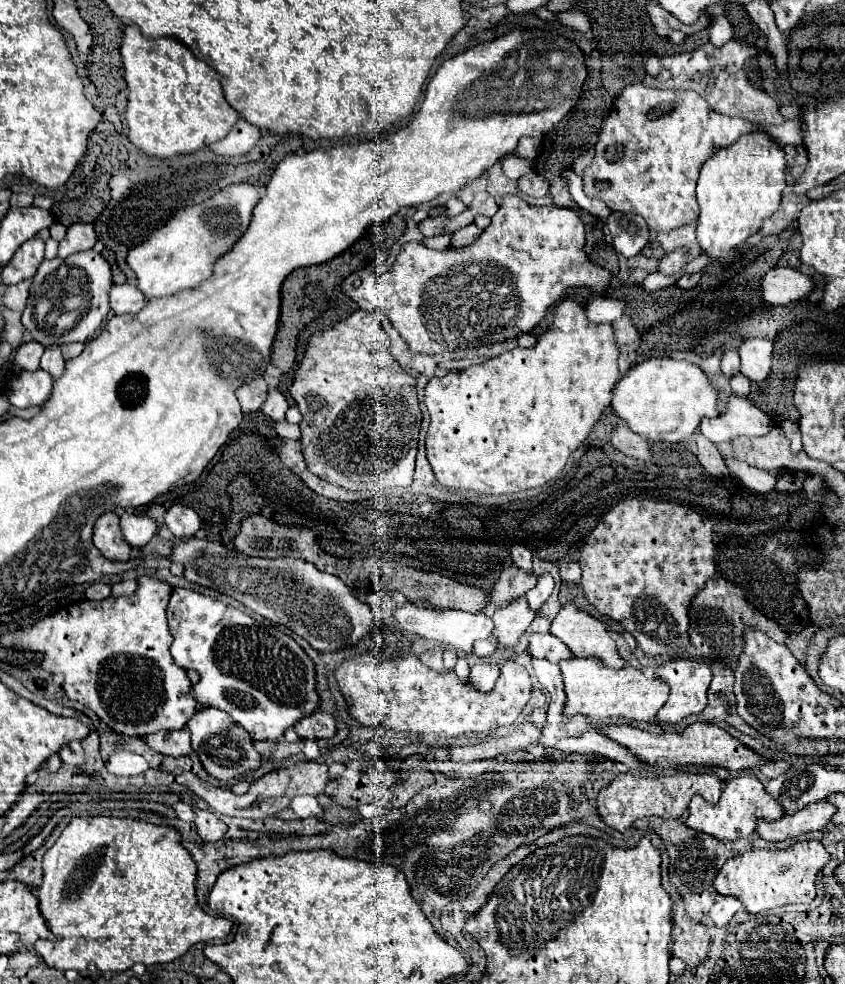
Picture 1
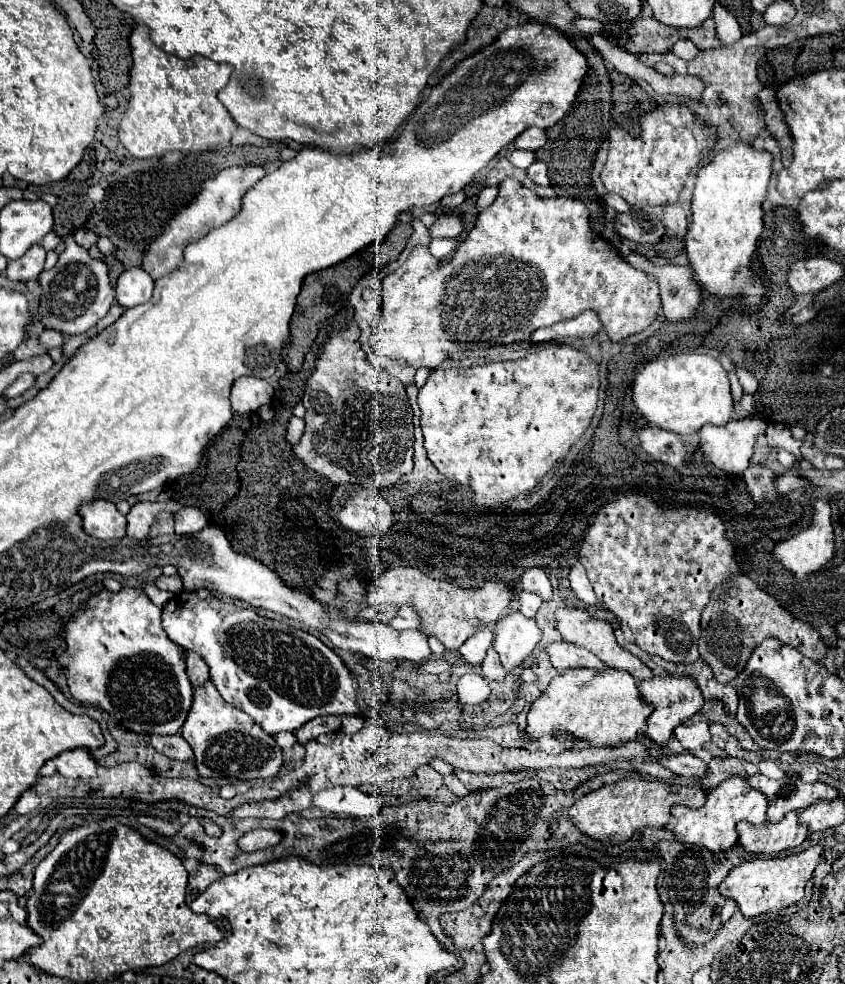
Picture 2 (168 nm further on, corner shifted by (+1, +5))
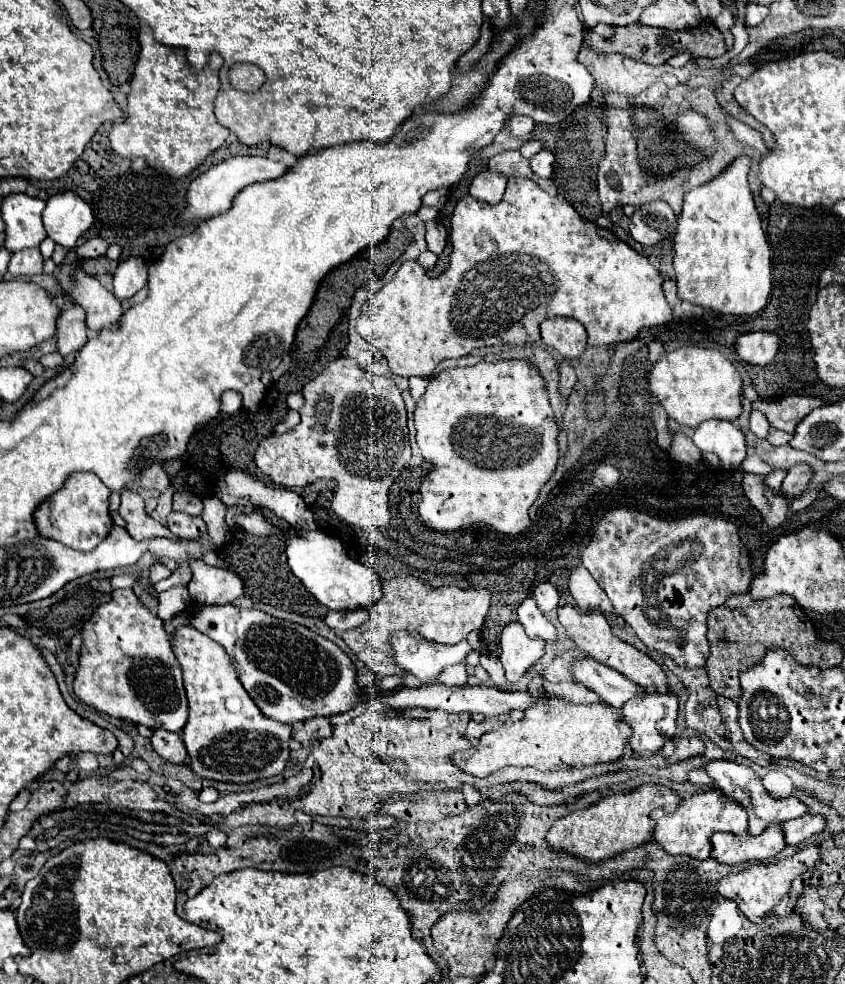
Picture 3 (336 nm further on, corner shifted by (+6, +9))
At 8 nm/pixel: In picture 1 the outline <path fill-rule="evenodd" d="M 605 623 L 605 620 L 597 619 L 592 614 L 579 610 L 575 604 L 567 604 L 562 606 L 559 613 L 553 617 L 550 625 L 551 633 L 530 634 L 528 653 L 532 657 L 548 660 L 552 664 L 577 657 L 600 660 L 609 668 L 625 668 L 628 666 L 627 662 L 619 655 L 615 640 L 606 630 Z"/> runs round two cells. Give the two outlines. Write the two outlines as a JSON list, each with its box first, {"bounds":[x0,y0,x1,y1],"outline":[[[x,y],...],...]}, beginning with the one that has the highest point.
[{"bounds":[550,604,628,668],"outline":[[[567,604],[567,606],[562,606],[559,613],[553,617],[550,631],[553,636],[571,649],[574,657],[597,659],[609,668],[625,668],[625,666],[628,666],[627,662],[619,655],[615,640],[609,635],[610,632],[606,630],[605,623],[605,620],[597,619],[592,614],[579,610],[575,604]]]},{"bounds":[528,633,574,664],"outline":[[[531,633],[528,639],[528,653],[532,657],[548,660],[552,664],[574,658],[571,649],[551,633]]]}]

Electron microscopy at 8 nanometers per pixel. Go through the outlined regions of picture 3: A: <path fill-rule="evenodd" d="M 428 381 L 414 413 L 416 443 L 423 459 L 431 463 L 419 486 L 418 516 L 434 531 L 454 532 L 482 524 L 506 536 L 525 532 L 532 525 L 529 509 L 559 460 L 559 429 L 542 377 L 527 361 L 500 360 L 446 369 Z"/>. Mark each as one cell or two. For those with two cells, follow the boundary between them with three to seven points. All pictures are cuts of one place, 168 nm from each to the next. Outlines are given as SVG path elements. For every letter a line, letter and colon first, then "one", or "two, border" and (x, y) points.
A: one

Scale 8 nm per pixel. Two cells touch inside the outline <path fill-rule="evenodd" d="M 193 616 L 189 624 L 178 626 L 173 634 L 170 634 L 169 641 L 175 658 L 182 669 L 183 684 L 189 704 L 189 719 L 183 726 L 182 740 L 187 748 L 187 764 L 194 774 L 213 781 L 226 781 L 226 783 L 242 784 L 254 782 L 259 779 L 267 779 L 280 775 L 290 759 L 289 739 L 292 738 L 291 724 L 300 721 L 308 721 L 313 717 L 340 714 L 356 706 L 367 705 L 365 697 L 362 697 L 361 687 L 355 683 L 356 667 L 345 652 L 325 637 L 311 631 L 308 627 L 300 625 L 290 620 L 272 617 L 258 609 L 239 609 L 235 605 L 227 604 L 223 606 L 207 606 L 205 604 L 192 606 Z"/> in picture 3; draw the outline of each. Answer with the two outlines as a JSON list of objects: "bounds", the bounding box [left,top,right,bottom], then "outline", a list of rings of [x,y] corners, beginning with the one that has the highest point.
[{"bounds":[192,605,367,724],"outline":[[[235,605],[192,606],[192,627],[205,633],[211,640],[217,641],[225,648],[234,662],[239,680],[261,712],[274,721],[284,724],[308,721],[313,717],[340,714],[356,706],[367,705],[362,697],[361,687],[355,683],[356,667],[345,652],[325,637],[311,631],[308,627],[290,620],[272,617],[258,609],[239,609]]]},{"bounds":[169,624,291,784],"outline":[[[191,624],[178,626],[169,641],[182,669],[189,719],[182,740],[194,774],[213,781],[242,784],[280,775],[290,759],[291,724],[267,717],[245,691],[225,648]]]}]

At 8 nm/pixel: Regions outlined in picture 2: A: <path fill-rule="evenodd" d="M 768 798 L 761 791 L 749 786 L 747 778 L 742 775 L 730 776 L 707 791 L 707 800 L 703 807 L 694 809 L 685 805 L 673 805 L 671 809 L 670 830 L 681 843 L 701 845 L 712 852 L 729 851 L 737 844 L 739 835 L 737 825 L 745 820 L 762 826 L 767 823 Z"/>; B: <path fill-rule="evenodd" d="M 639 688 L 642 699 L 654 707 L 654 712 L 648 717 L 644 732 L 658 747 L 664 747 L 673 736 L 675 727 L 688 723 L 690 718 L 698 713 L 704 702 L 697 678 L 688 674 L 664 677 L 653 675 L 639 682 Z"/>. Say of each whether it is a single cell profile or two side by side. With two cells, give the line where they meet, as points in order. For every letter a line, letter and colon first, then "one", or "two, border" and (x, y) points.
A: one
B: one

